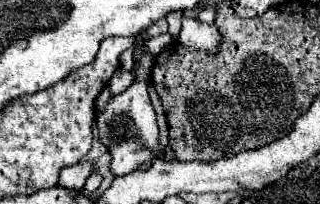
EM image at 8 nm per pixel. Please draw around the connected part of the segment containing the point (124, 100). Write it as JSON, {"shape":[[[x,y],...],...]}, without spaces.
{"shape":[[[142,33],[142,39],[136,45],[136,57],[138,63],[134,67],[134,81],[128,89],[124,89],[118,95],[110,95],[110,103],[106,103],[106,111],[98,111],[96,125],[98,125],[98,139],[106,145],[108,153],[112,155],[110,161],[110,175],[122,177],[128,173],[134,173],[144,163],[154,163],[154,159],[164,157],[166,149],[158,141],[158,123],[156,113],[148,95],[150,85],[150,71],[154,67],[154,55],[148,51],[146,43],[148,37]]]}

